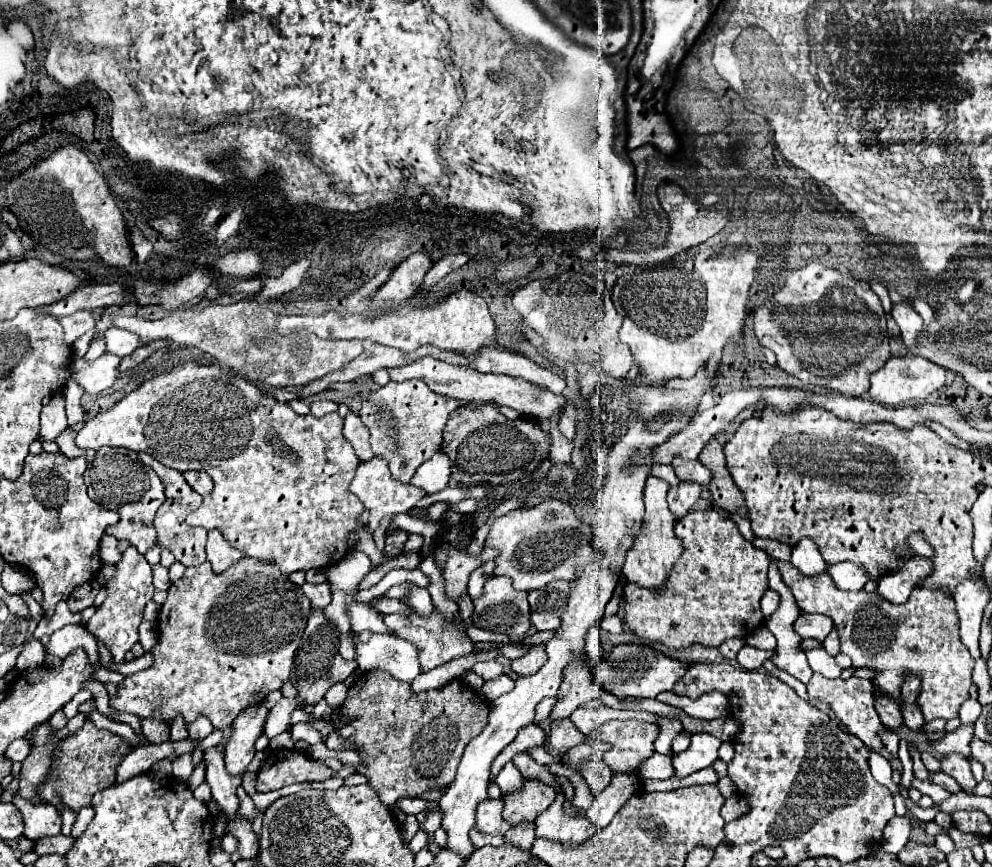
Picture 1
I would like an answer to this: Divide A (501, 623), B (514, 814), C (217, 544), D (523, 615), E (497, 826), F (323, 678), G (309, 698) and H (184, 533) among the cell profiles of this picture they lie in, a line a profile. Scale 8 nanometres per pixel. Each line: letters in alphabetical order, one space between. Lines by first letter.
A D
B
C
E
F G
H

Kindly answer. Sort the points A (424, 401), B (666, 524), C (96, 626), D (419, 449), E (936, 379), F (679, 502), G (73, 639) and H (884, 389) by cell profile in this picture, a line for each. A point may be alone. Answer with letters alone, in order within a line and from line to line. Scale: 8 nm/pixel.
A D
B
C
E H
F
G

